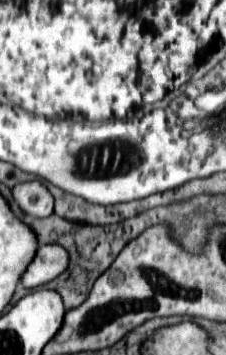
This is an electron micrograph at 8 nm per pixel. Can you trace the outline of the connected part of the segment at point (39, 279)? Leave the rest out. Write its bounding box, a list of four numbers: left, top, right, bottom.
[21,244,69,290]

